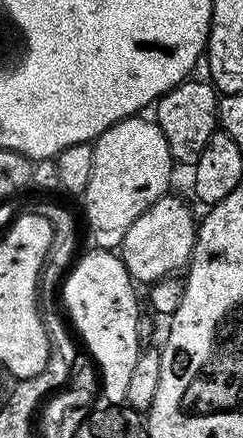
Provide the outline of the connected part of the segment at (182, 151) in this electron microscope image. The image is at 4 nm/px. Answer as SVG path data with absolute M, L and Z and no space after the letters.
M190 78L175 86L167 94L163 94L155 105L155 119L163 130L163 138L167 138L167 146L178 165L196 164L199 154L203 154L203 146L207 146L211 139L211 134L219 131L219 93L208 79L197 79Z

